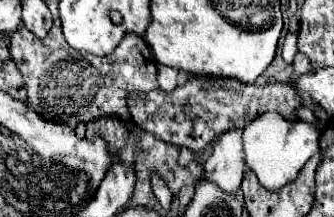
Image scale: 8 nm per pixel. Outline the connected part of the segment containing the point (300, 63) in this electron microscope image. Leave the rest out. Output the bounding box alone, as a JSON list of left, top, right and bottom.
[288,54,310,88]

